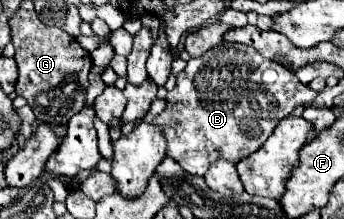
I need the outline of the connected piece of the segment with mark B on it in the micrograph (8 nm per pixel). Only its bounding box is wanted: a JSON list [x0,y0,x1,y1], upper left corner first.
[152,42,318,176]

